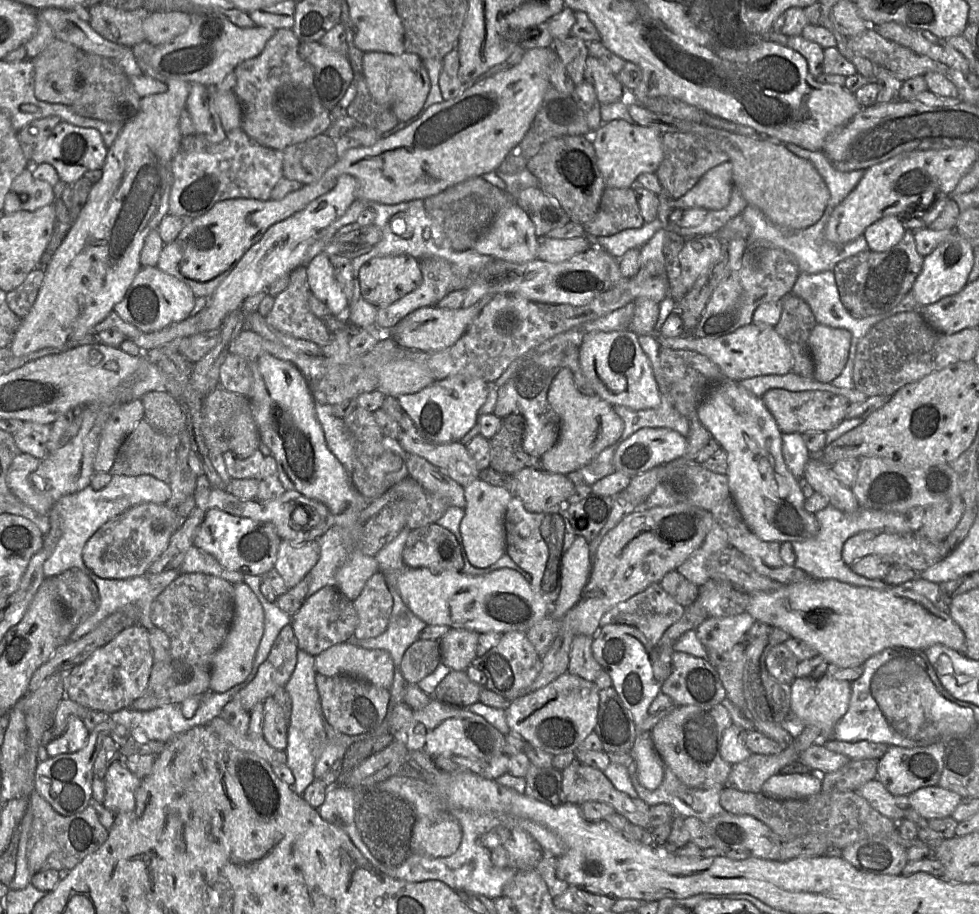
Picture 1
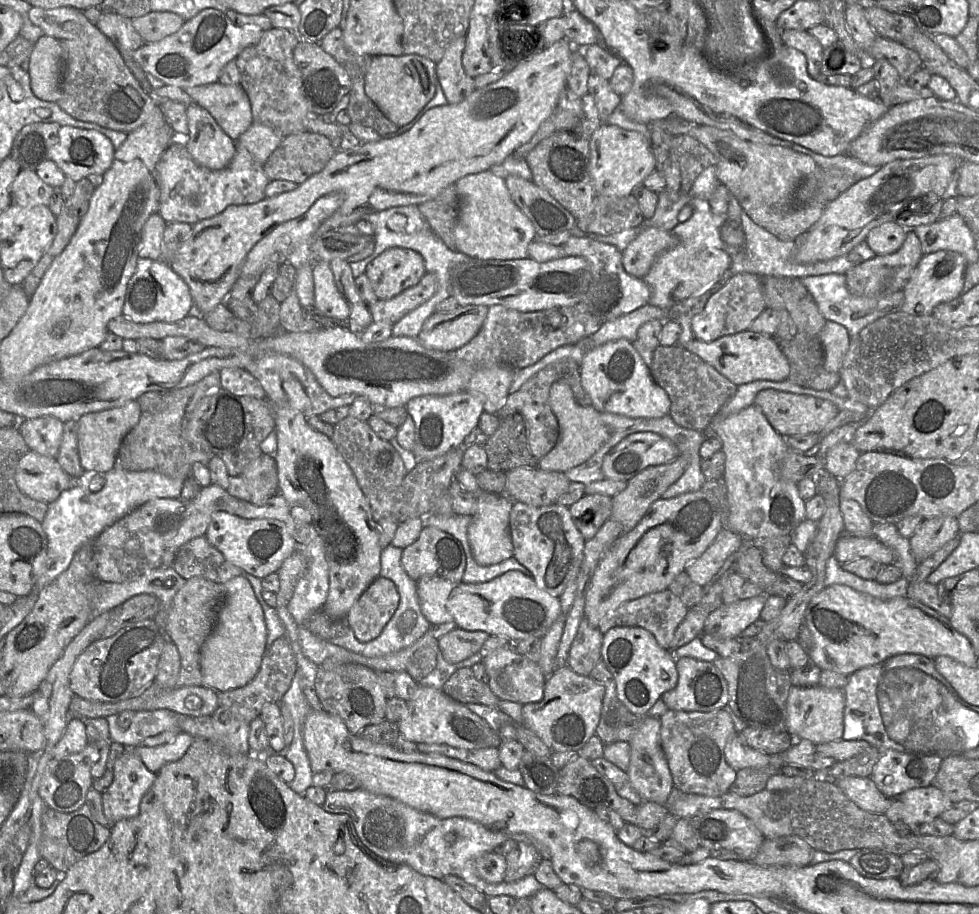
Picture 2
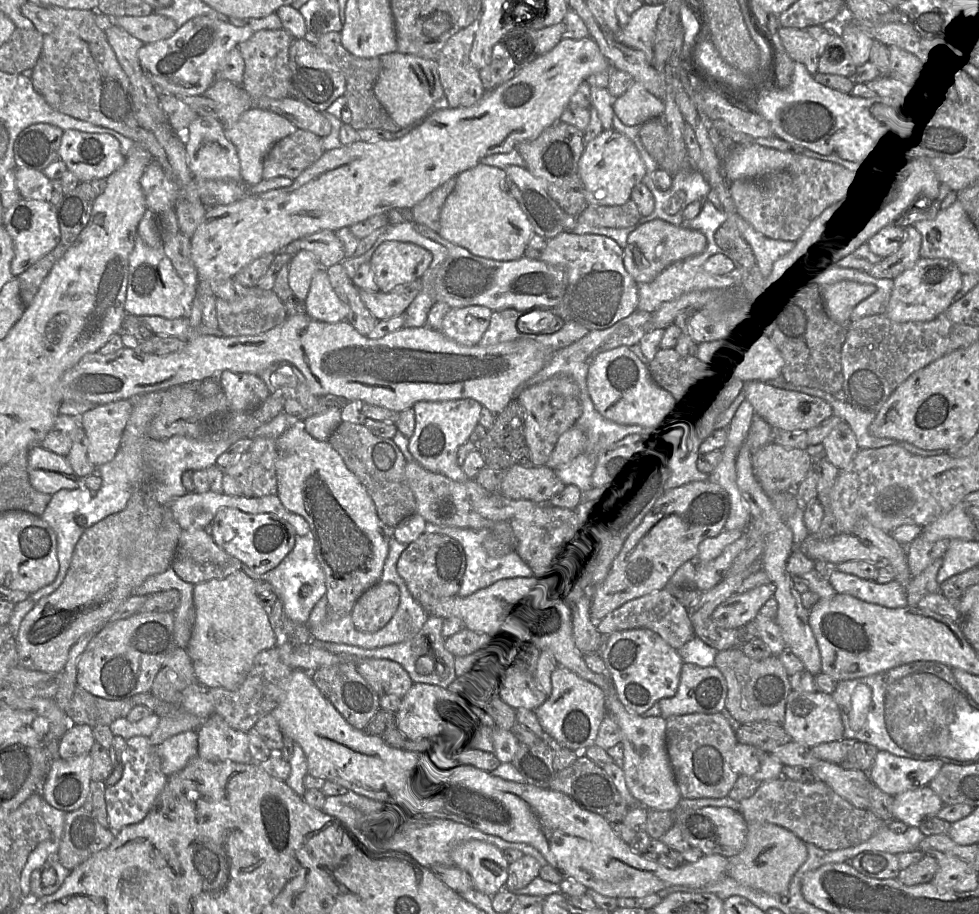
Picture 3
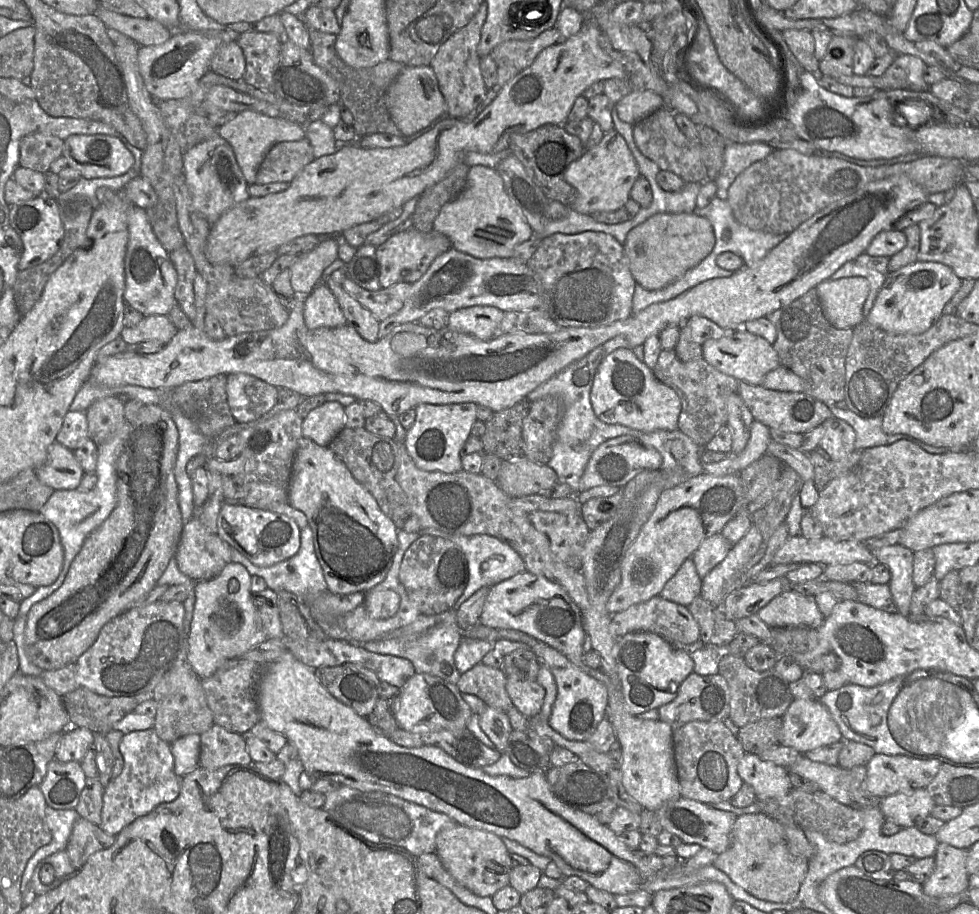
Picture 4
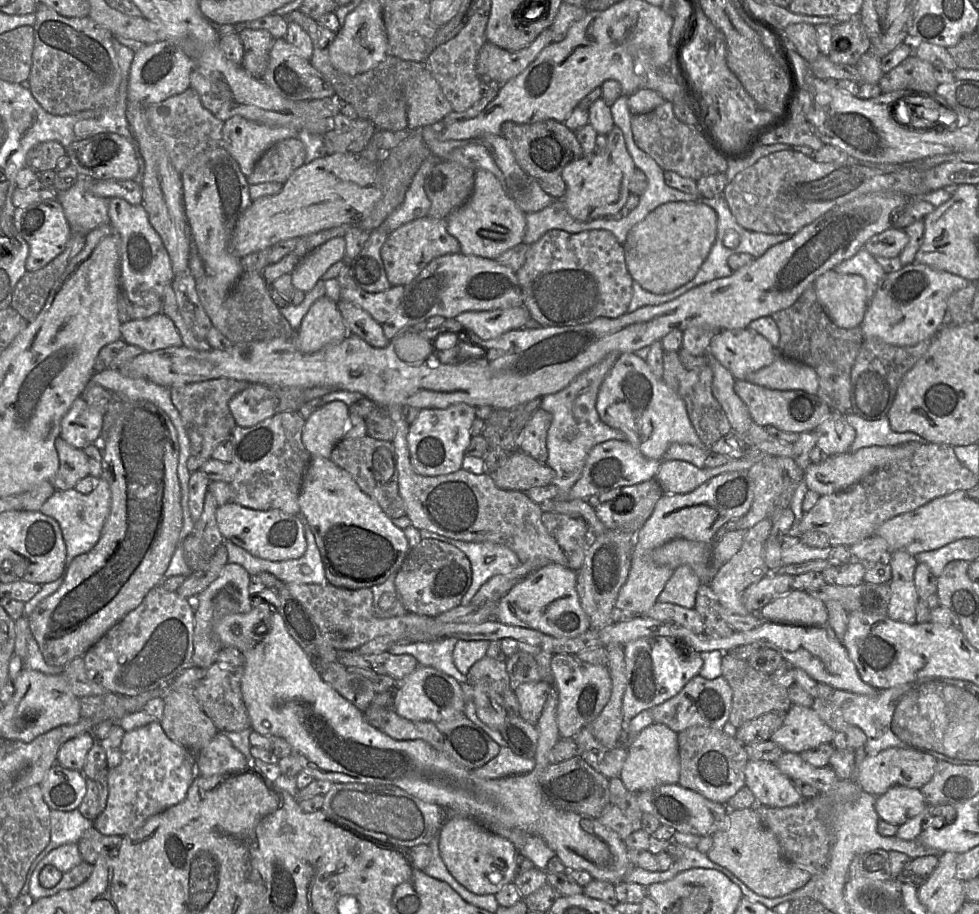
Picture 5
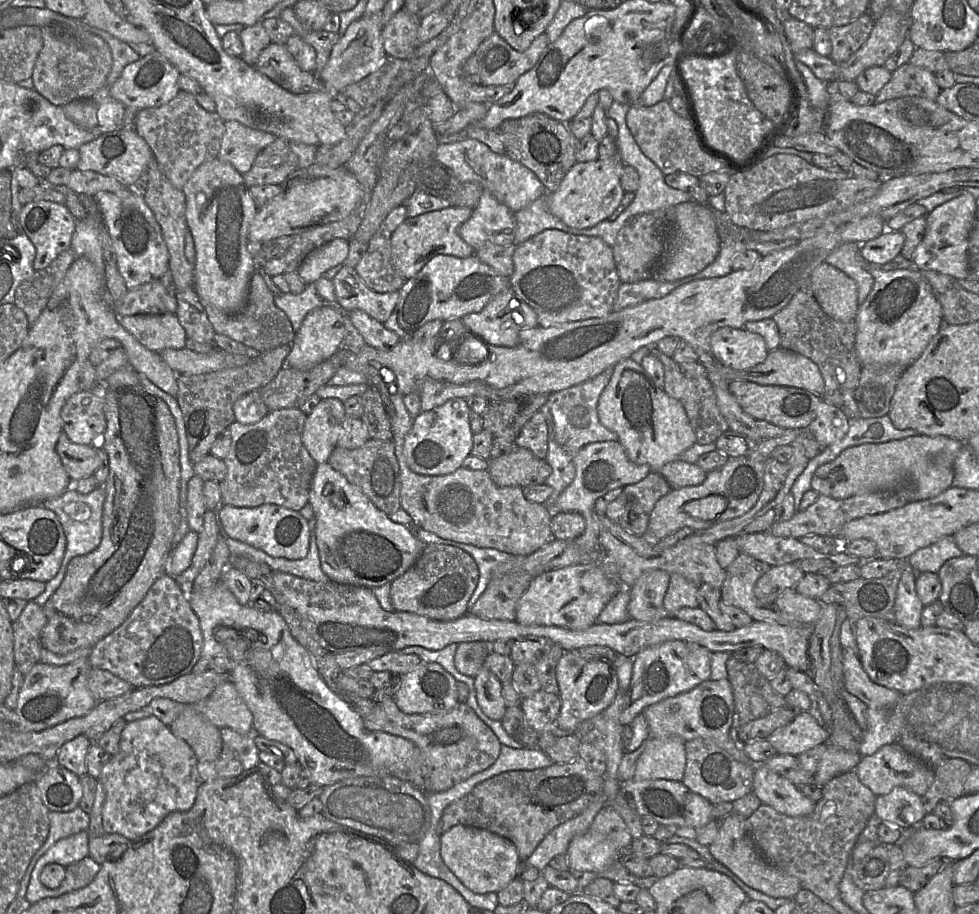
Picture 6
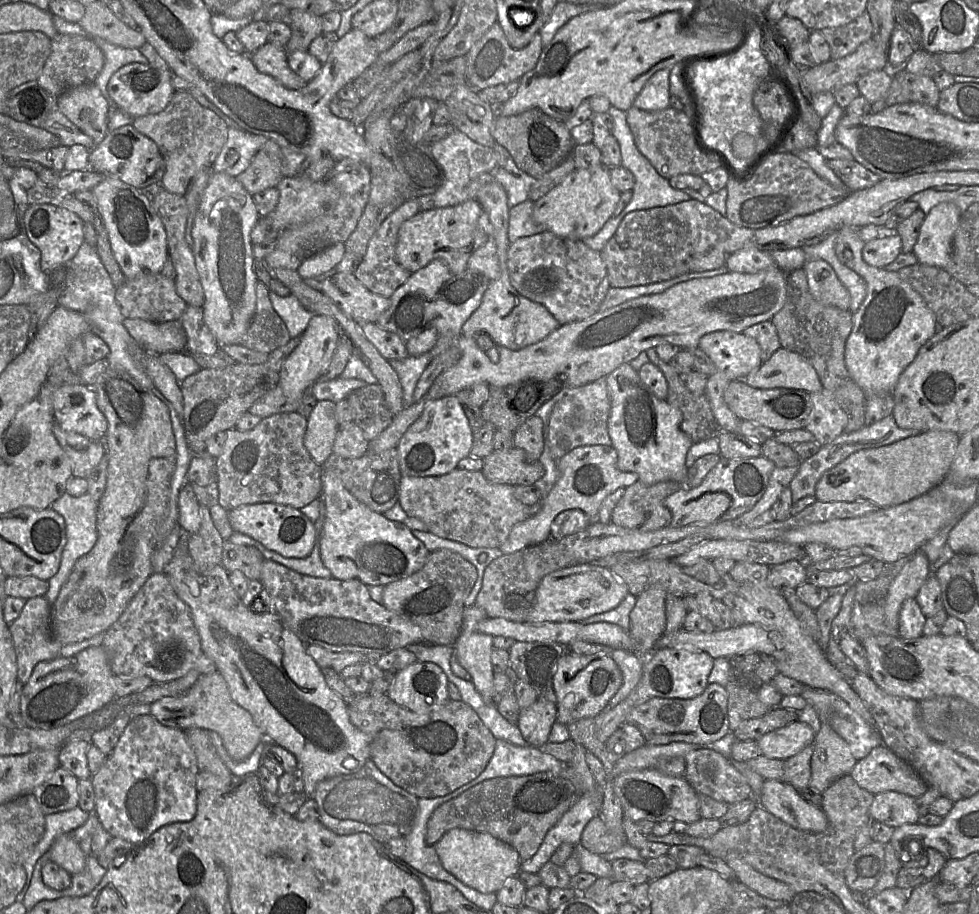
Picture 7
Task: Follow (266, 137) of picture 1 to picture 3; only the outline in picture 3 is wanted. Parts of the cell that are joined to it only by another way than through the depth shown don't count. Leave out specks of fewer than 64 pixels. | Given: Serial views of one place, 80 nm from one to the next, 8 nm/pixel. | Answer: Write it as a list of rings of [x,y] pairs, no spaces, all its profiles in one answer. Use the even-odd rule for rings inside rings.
[[[283,28],[260,30],[239,43],[238,48],[245,67],[242,80],[243,88],[253,100],[268,97],[272,99],[287,98],[291,95],[291,70],[289,66],[289,48],[293,37]]]

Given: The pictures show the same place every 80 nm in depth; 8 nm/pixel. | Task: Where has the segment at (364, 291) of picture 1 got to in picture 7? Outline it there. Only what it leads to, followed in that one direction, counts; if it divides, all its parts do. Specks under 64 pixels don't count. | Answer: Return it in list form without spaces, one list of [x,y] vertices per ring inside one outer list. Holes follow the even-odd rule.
[[[476,199],[461,204],[420,211],[402,223],[398,231],[395,256],[409,272],[423,268],[434,259],[445,263],[453,274],[467,270],[471,255],[490,238],[479,226],[478,219],[483,208]]]

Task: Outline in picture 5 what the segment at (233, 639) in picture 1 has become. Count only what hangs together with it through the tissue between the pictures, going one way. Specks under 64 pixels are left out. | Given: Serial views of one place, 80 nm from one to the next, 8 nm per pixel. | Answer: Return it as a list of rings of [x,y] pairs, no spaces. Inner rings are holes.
[[[227,562],[219,576],[194,598],[192,666],[206,668],[216,662],[221,643],[214,632],[215,617],[229,613],[248,613],[252,608],[248,587],[250,574],[239,564]]]

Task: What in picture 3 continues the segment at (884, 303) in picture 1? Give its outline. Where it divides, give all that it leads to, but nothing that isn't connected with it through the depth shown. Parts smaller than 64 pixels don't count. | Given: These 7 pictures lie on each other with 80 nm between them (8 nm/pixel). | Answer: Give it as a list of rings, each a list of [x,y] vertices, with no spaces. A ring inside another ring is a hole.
[[[915,226],[906,228],[906,240],[899,250],[877,262],[869,274],[875,278],[895,279],[911,268],[920,258],[922,238]]]

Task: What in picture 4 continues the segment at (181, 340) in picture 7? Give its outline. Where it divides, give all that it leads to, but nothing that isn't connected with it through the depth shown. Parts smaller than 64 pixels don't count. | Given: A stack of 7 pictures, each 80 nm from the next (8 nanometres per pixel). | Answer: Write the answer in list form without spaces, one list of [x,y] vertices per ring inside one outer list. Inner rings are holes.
[[[151,315],[144,316],[135,327],[124,327],[121,337],[128,345],[147,341],[167,345],[177,332],[178,329],[168,315]]]

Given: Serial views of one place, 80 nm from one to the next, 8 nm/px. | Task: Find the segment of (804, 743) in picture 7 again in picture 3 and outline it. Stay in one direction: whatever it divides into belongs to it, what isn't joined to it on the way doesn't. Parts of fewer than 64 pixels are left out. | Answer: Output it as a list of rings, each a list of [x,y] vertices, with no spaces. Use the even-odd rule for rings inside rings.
[[[792,690],[787,704],[783,729],[793,741],[809,748],[844,738],[841,712],[831,694],[820,691],[801,692]]]

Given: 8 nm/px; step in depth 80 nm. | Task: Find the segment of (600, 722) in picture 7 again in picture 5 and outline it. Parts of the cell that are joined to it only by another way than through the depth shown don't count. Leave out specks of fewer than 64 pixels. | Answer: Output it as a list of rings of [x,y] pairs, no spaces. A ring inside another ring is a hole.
[[[647,637],[623,646],[626,671],[626,689],[623,696],[623,721],[629,723],[642,711],[667,701],[695,676],[703,667],[701,653],[684,641],[666,637]]]

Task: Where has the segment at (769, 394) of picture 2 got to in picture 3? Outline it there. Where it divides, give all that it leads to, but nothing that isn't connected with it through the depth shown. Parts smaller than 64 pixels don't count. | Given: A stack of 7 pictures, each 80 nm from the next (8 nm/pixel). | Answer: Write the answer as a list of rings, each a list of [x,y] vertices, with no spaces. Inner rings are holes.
[[[751,383],[745,387],[745,398],[756,415],[766,420],[774,430],[808,431],[833,416],[825,400],[805,393],[774,387],[766,383]]]

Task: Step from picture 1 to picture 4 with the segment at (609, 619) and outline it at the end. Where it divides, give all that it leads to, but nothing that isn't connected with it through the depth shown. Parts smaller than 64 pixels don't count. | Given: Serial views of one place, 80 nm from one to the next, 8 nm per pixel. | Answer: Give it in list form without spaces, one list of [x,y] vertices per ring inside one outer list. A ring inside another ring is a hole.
[[[660,595],[634,604],[628,609],[611,615],[610,630],[615,638],[632,632],[657,634],[675,647],[686,647],[700,639],[700,627],[686,606],[666,600]]]

